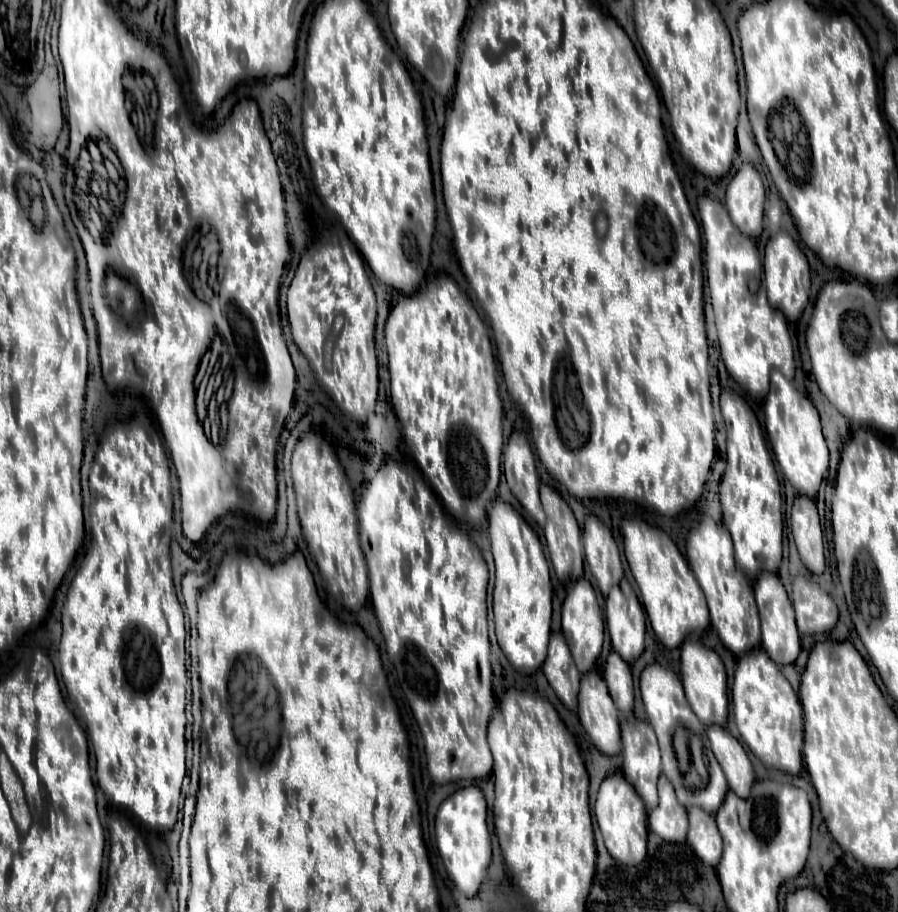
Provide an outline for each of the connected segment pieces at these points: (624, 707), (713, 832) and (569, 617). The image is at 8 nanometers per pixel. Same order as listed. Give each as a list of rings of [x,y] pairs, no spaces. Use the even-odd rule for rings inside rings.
[[[617,651],[609,653],[603,679],[607,681],[609,695],[613,697],[615,707],[623,715],[631,715],[633,713],[633,675],[631,675],[629,663],[623,661]]]
[[[701,807],[689,809],[687,843],[693,847],[693,851],[705,865],[715,867],[719,863],[719,857],[723,851],[723,839],[717,829],[715,817]]]
[[[577,579],[575,585],[571,587],[571,591],[567,593],[565,601],[563,601],[563,635],[569,643],[569,649],[573,653],[573,659],[579,667],[581,673],[587,673],[603,647],[603,637],[605,637],[605,619],[603,619],[603,611],[597,603],[597,593],[591,585],[589,579]]]

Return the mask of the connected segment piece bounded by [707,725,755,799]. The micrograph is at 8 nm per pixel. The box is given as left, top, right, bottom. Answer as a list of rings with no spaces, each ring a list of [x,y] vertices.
[[[709,725],[707,737],[709,737],[711,749],[727,777],[729,789],[733,789],[737,795],[741,795],[745,799],[745,795],[749,795],[753,779],[755,779],[753,767],[751,767],[751,761],[749,761],[745,749],[725,727]]]

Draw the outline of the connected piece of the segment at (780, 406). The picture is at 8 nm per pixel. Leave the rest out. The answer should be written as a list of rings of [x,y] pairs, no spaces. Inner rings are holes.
[[[779,369],[771,371],[771,387],[765,401],[765,429],[783,479],[787,479],[797,493],[815,497],[829,469],[829,449],[821,431],[821,417],[811,399],[797,391]]]

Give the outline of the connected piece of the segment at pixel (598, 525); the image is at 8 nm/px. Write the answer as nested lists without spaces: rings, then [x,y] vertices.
[[[589,515],[585,519],[583,543],[585,543],[585,559],[589,563],[589,569],[601,593],[607,595],[611,587],[617,585],[623,577],[623,563],[613,533],[597,515]]]

